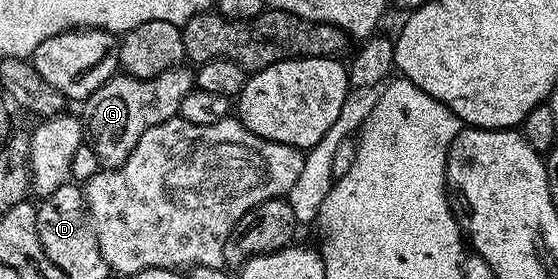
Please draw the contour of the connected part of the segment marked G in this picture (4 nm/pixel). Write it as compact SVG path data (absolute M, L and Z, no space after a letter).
M184 65L171 67L153 79L136 79L133 75L117 73L86 100L86 139L94 153L98 153L101 168L120 167L146 129L154 129L154 125L179 116L182 101L194 90L193 72L186 68Z

